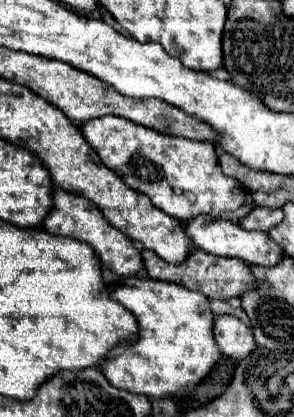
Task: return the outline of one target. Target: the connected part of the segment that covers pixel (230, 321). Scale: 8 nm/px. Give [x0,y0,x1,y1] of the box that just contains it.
[102,276,256,398]

